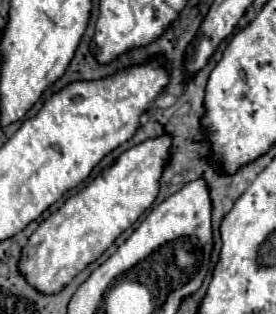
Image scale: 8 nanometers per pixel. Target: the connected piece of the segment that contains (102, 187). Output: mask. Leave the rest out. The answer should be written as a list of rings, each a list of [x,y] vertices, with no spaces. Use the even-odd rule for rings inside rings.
[[[168,136],[146,140],[122,152],[110,168],[104,168],[88,186],[68,198],[62,208],[38,226],[22,248],[18,272],[24,274],[26,282],[40,294],[56,294],[90,262],[98,260],[154,202],[160,188],[158,178],[164,170],[164,160],[168,160]]]

